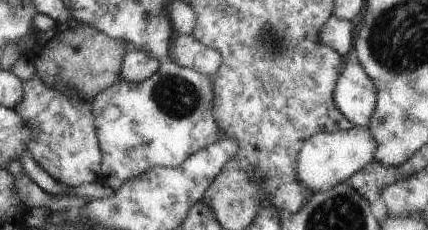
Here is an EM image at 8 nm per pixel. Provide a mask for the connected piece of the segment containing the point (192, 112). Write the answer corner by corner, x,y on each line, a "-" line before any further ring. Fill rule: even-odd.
163,59
159,69
139,83
119,80
93,99
92,118
102,151
101,179
117,189
124,181
144,174
151,167
179,167
188,157
221,137
212,114
213,86
210,76
-
107,105
115,105
121,115
115,120
103,116

